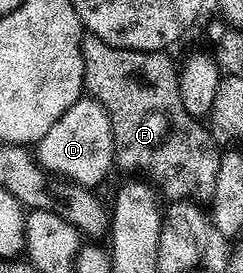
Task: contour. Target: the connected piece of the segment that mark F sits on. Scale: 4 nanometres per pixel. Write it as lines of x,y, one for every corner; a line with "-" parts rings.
92,35
82,36
81,54
85,72
84,92
107,111
113,128
115,146
115,165
119,170
133,173
138,169
140,175
162,198
192,199
201,203
212,198
215,191
215,175
219,175
219,159
222,150
208,128
198,118
192,117
179,99
178,62
172,61
165,51
144,53
134,49
120,49
103,43
103,39

